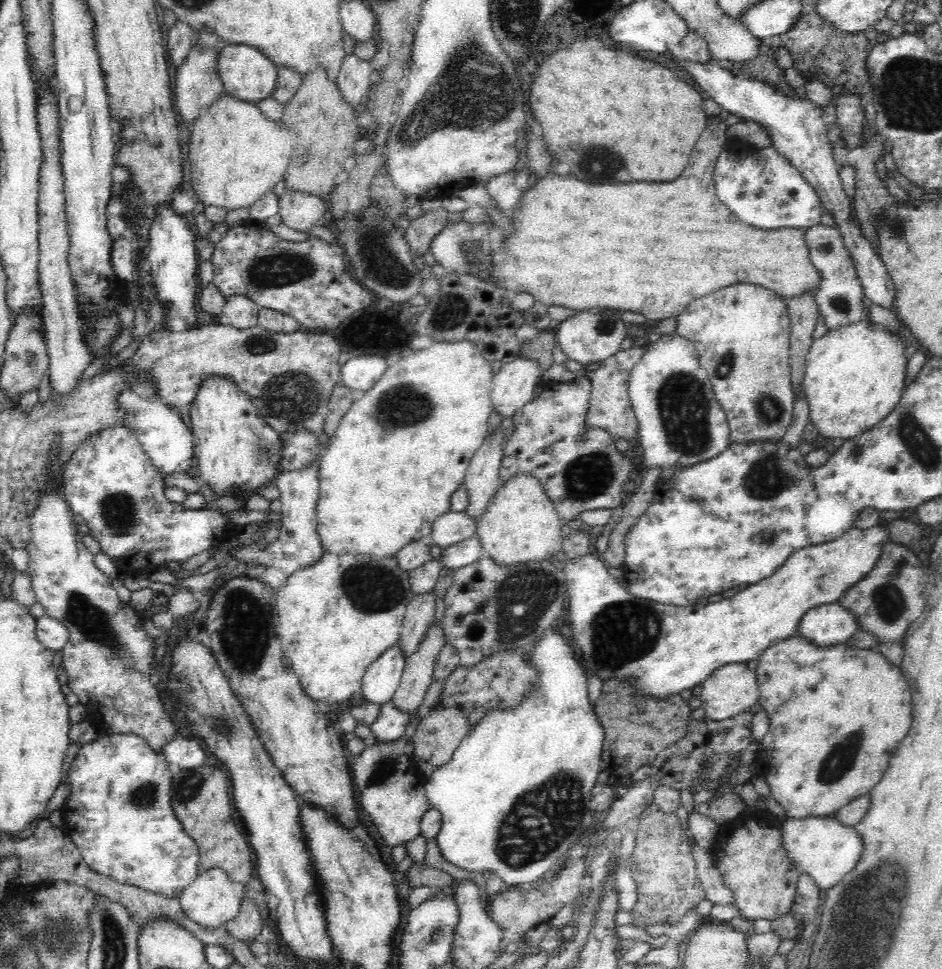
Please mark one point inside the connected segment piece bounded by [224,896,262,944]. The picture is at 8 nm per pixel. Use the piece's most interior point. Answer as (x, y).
(246, 925)

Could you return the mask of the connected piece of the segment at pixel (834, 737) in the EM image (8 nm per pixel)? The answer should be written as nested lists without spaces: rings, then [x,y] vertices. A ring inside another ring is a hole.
[[[800,632],[776,639],[757,659],[758,704],[766,713],[769,729],[759,743],[754,773],[764,776],[771,797],[782,806],[787,818],[832,816],[841,806],[868,795],[880,782],[890,756],[910,728],[912,688],[900,667],[875,648],[861,649],[843,643],[818,646]]]

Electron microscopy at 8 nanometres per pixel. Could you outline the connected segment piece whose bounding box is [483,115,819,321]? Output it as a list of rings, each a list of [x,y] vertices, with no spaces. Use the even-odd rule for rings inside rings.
[[[710,115],[707,122],[706,130],[690,154],[690,164],[674,182],[586,184],[552,173],[539,177],[535,185],[522,190],[515,207],[506,212],[508,220],[512,220],[512,232],[504,238],[506,254],[500,254],[500,262],[490,260],[483,271],[483,278],[511,295],[531,294],[537,304],[547,308],[556,305],[572,310],[595,310],[622,306],[618,309],[660,321],[682,314],[692,300],[734,282],[758,284],[768,290],[776,290],[782,298],[796,296],[808,289],[814,291],[819,276],[809,261],[804,228],[780,228],[772,232],[746,230],[746,226],[738,226],[738,222],[730,218],[730,212],[726,212],[722,202],[714,196],[712,170],[728,140],[725,135],[727,125],[716,115]],[[700,210],[702,218],[692,222]],[[678,214],[684,214],[688,222],[678,226]]]

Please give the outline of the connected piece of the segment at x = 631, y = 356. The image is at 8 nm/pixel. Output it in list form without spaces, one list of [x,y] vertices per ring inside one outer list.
[[[632,346],[627,350],[620,350],[614,357],[602,362],[598,370],[580,370],[571,372],[565,364],[552,364],[551,368],[542,374],[543,381],[570,383],[577,379],[590,381],[591,399],[589,400],[587,424],[606,430],[612,438],[626,438],[629,442],[636,438],[638,422],[630,403],[629,381],[635,365],[641,360],[644,350]]]

